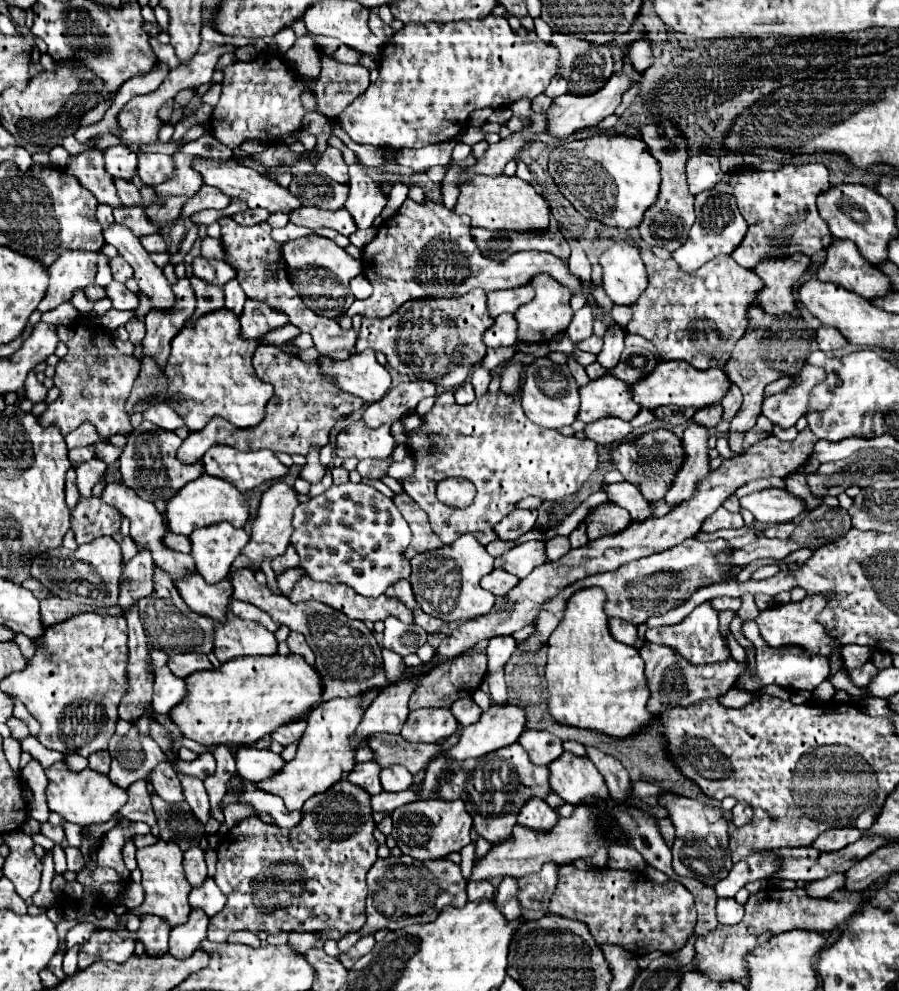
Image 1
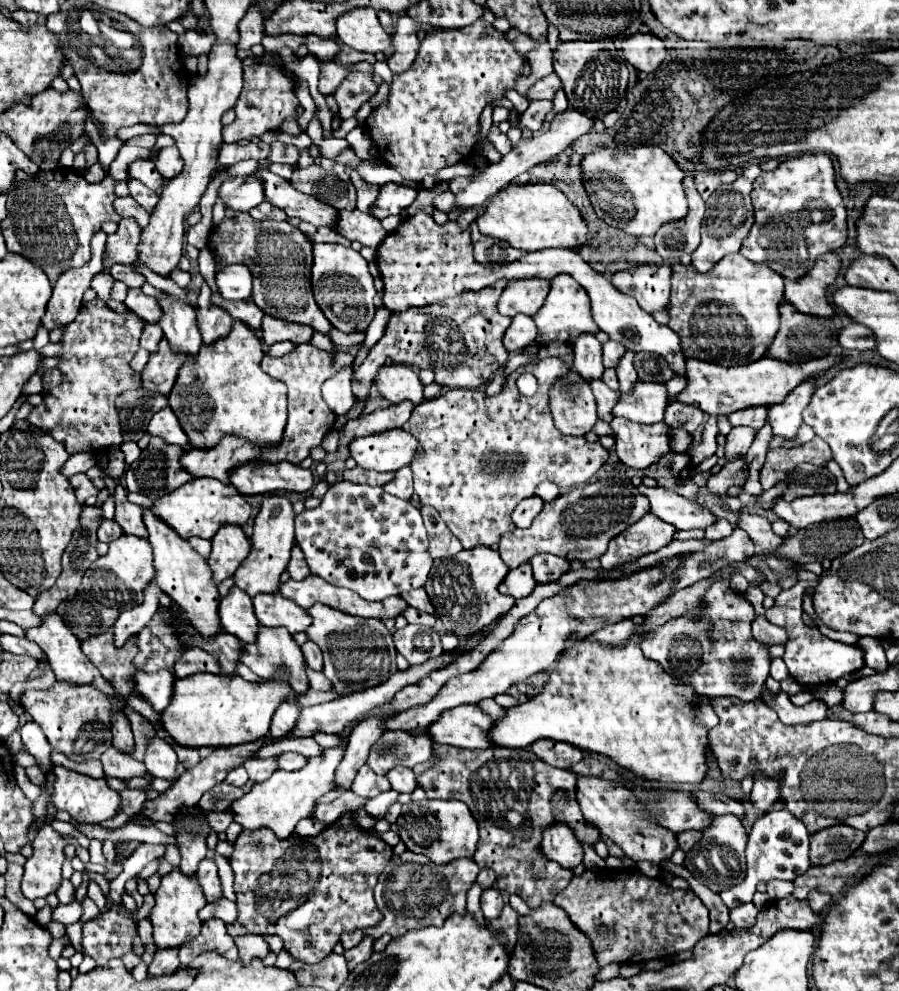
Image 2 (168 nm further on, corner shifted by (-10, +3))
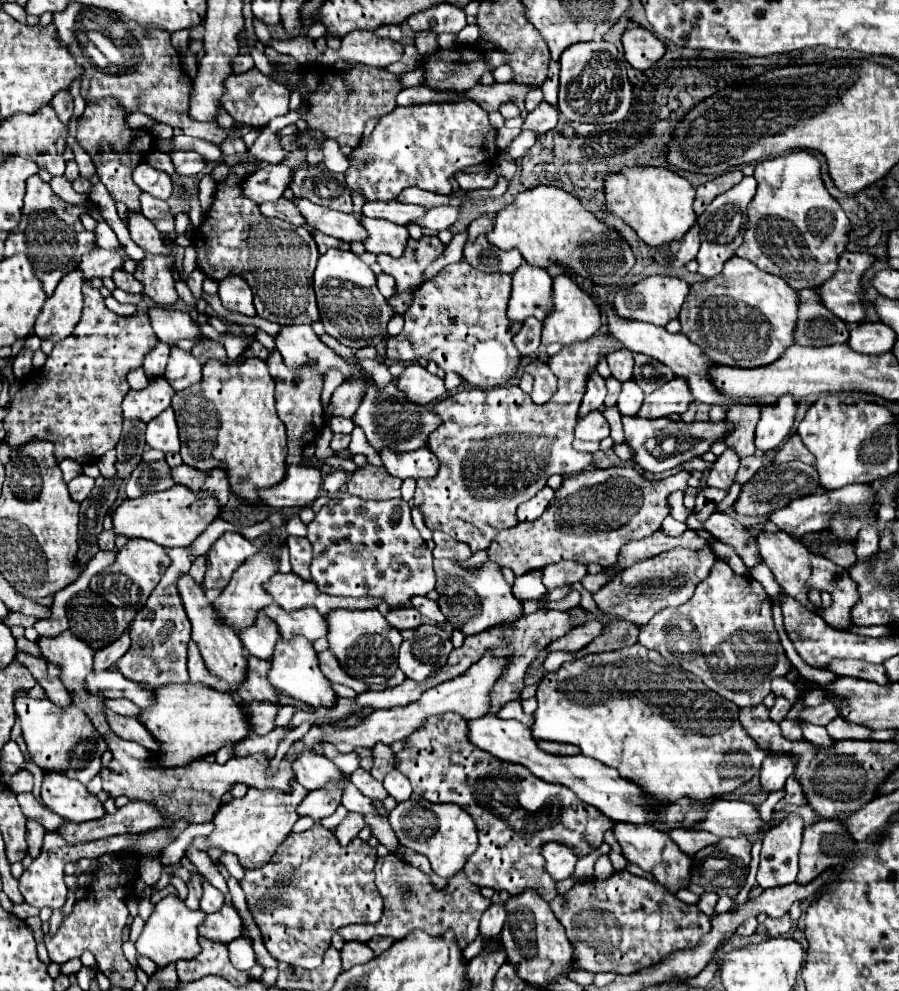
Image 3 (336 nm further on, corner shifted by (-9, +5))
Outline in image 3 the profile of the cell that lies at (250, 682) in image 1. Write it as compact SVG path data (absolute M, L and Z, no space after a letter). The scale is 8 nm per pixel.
M195 683L165 685L157 689L155 705L151 705L151 709L143 709L137 719L151 735L155 735L155 741L161 745L155 751L155 765L167 767L183 767L195 759L215 755L221 747L235 745L249 733L247 715L243 707L233 701L233 695Z

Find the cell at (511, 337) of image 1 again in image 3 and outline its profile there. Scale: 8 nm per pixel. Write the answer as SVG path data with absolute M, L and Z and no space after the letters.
M535 317L527 319L523 323L523 329L515 335L515 347L519 349L519 353L523 357L533 357L539 347L541 347L541 331L543 331L543 323Z

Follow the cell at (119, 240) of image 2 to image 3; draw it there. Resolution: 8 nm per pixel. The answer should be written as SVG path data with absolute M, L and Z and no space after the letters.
M95 247L91 253L83 255L83 261L79 263L79 269L83 271L85 279L111 277L111 273L115 269L121 269L121 253L105 251L101 247Z

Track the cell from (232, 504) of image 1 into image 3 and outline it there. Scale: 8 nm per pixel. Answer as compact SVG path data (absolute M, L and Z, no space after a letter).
M173 485L161 493L149 493L135 507L135 499L125 499L113 511L113 533L123 537L151 539L163 547L189 547L207 525L211 525L221 513L221 507L213 497L195 497L187 487Z

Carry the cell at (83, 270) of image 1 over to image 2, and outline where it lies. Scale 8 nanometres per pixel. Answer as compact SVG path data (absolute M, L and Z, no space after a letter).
M98 231L92 239L92 259L84 267L74 267L72 271L64 271L60 279L54 283L52 299L48 301L46 315L42 317L42 325L46 329L54 329L58 325L68 325L80 311L82 295L90 289L90 281L94 275L102 271L102 253L106 245L106 233Z

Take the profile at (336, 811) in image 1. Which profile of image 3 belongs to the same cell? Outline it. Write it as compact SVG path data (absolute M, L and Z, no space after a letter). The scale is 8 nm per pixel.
M313 825L303 833L291 833L271 857L267 867L263 869L247 869L241 881L241 889L247 895L249 911L261 931L265 947L269 953L287 965L315 969L319 961L323 961L325 949L331 945L331 935L351 923L377 923L383 913L383 899L375 887L375 867L377 853L361 839L353 839L347 847L341 847L339 841L329 833L329 829L321 825Z

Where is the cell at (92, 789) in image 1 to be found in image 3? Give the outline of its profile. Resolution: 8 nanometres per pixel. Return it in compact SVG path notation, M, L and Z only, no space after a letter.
M45 773L41 799L49 811L71 823L85 823L105 815L99 799L79 781L69 779L63 773Z

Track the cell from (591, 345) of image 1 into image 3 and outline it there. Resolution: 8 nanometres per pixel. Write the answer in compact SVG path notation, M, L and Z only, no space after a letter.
M619 349L607 357L609 369L617 381L633 379L633 353L629 349Z

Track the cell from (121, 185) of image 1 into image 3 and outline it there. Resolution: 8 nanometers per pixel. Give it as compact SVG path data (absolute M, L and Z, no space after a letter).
M147 193L141 195L141 213L157 227L157 231L173 233L173 213L169 211L169 205L165 201L159 201Z

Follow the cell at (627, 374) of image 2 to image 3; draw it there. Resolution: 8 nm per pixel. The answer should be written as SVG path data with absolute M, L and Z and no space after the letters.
M625 381L623 383L623 391L619 395L617 407L621 411L621 415L629 415L629 417L637 417L637 411L643 405L643 391L639 385L635 385L635 381Z

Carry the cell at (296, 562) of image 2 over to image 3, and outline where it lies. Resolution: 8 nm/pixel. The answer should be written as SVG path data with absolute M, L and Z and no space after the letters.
M289 537L287 539L287 547L289 547L289 555L291 555L291 567L293 573L299 575L301 579L309 581L309 565L311 565L311 543L303 537Z

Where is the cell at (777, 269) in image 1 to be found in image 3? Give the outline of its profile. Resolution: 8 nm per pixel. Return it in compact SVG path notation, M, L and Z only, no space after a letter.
M845 251L839 259L837 273L817 289L823 305L845 323L863 323L867 317L863 309L865 297L861 277L875 263L875 259L877 257L867 251Z

